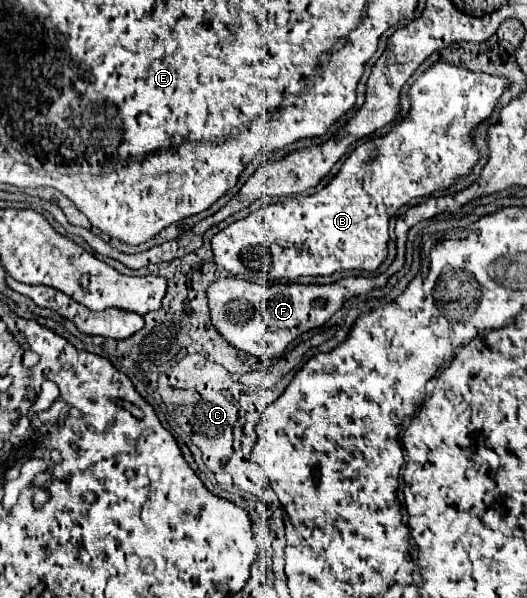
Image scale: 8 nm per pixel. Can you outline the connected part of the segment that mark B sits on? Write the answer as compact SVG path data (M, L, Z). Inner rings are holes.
M439 59L435 65L431 65L409 89L409 97L411 97L411 109L407 113L407 117L401 119L401 123L397 123L387 135L379 137L379 139L373 139L369 143L361 143L357 145L357 149L345 159L343 167L339 169L339 173L317 193L313 195L303 195L303 197L293 197L293 199L283 199L283 201L277 201L277 203L271 203L267 207L261 207L257 211L253 211L251 215L247 215L245 219L239 219L231 225L227 225L223 231L219 231L213 239L211 239L211 247L213 247L213 255L215 255L215 263L221 265L223 269L227 269L229 273L233 275L243 275L251 281L257 281L257 283L265 283L265 281L295 281L299 277L307 277L307 275L333 275L337 271L375 271L387 257L387 243L389 243L389 233L387 233L387 223L389 219L397 213L397 209L401 205L407 205L411 199L417 199L417 197L429 197L433 191L439 191L439 189L447 189L451 185L455 185L457 181L461 181L463 177L467 177L473 167L477 165L479 161L479 147L473 143L473 131L475 127L489 119L499 97L503 95L505 89L511 87L511 81L505 79L505 77L497 77L497 75L489 75L489 73L483 73L483 71L469 71L469 69L463 69L463 67L457 67L445 59ZM267 259L271 259L271 265L269 269L265 269L265 263Z

